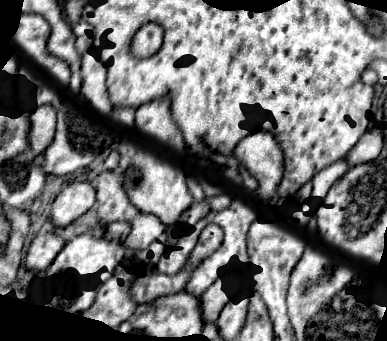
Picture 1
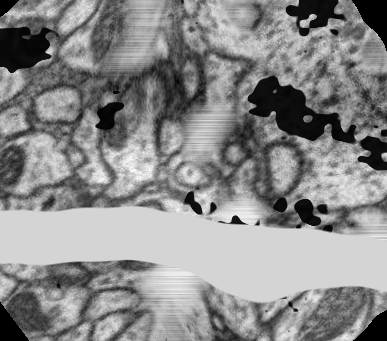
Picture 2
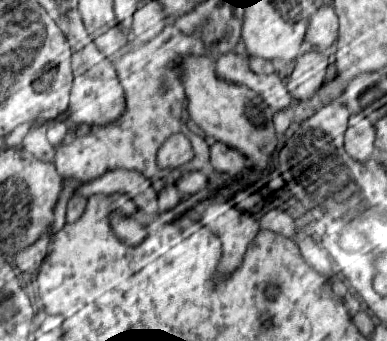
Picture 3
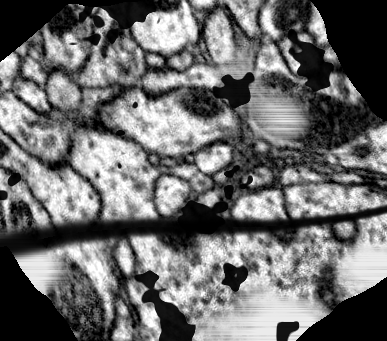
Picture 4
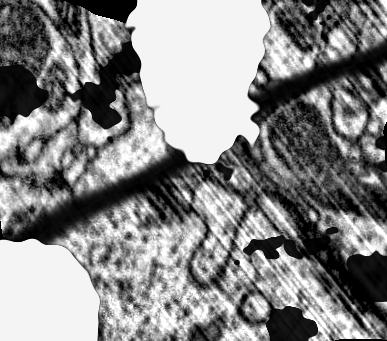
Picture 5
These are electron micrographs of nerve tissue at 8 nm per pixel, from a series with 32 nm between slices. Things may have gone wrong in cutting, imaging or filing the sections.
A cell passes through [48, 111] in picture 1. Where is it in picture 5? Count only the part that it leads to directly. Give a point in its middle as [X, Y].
[351, 114]

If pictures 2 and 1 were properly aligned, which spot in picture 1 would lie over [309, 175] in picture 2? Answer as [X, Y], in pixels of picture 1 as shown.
[287, 147]

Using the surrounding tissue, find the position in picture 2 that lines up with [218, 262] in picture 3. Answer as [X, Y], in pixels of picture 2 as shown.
[256, 75]

